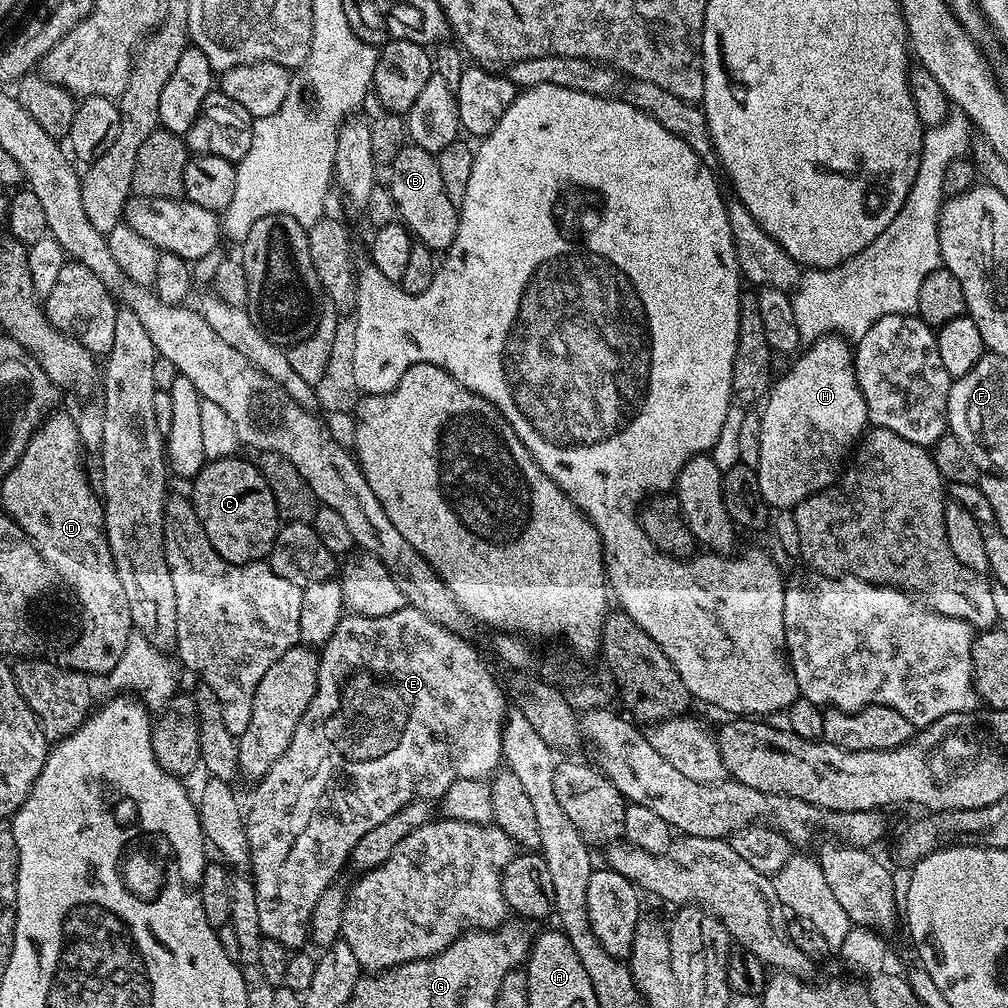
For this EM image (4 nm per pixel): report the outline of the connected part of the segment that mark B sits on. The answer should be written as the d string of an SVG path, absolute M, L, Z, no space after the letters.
M406 144L392 160L388 171L388 189L394 201L395 211L408 230L419 243L427 245L434 252L447 251L457 234L459 207L446 197L435 155L416 145Z

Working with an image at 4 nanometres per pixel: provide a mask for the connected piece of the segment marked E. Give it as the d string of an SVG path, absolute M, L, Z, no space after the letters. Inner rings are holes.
M405 606L394 614L381 616L345 614L338 622L332 637L322 645L314 698L310 706L306 706L294 730L294 738L290 738L290 746L286 746L286 754L282 754L282 758L278 758L278 762L274 762L274 766L270 766L268 773L255 785L256 793L252 796L252 805L246 808L245 832L249 840L250 879L258 898L258 926L263 936L274 938L274 942L282 942L282 946L289 950L303 949L303 944L307 945L310 940L311 915L318 898L337 879L336 874L340 867L349 863L354 846L364 834L369 833L380 822L386 821L386 818L390 818L402 806L417 799L418 793L424 798L443 797L446 789L455 780L481 780L497 767L496 763L501 763L500 734L502 721L506 716L504 692L500 689L499 682L492 677L491 670L484 665L483 658L466 643L468 642L457 633L443 628L426 614Z

